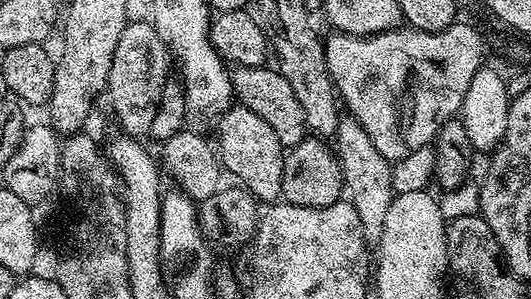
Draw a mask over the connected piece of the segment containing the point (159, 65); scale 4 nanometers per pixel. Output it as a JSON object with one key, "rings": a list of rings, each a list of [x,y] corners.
{"rings":[[[132,19],[117,38],[117,50],[113,50],[113,62],[109,66],[106,95],[111,95],[111,108],[119,119],[124,133],[136,138],[146,137],[153,118],[157,116],[162,88],[168,82],[169,53],[161,42],[157,30],[146,19]]]}

